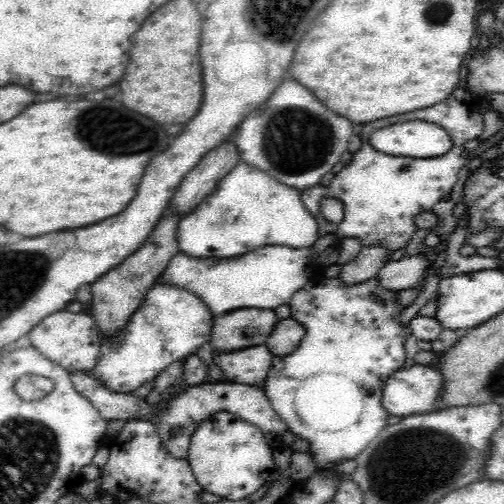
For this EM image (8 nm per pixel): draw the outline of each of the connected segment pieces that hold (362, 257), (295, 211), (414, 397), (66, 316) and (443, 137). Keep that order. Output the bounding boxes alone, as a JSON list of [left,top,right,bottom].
[[337,246,390,286],[176,161,319,258],[381,365,444,416],[26,311,100,374],[375,120,453,159]]

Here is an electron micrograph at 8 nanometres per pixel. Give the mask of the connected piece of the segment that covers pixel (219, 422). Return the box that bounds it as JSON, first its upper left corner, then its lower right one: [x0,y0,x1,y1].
[186,411,274,500]

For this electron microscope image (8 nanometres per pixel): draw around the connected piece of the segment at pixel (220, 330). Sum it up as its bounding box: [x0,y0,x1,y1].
[209,309,279,354]

